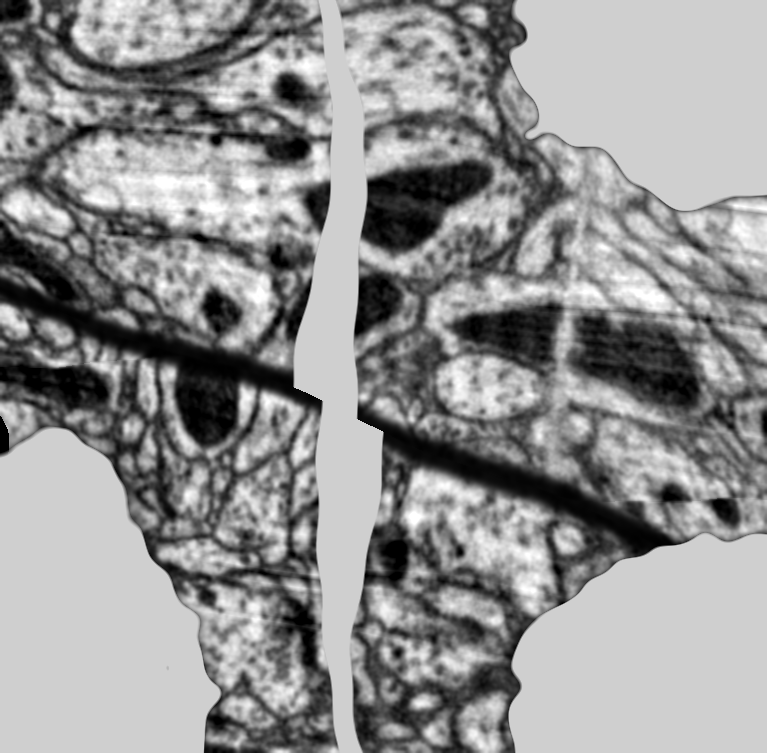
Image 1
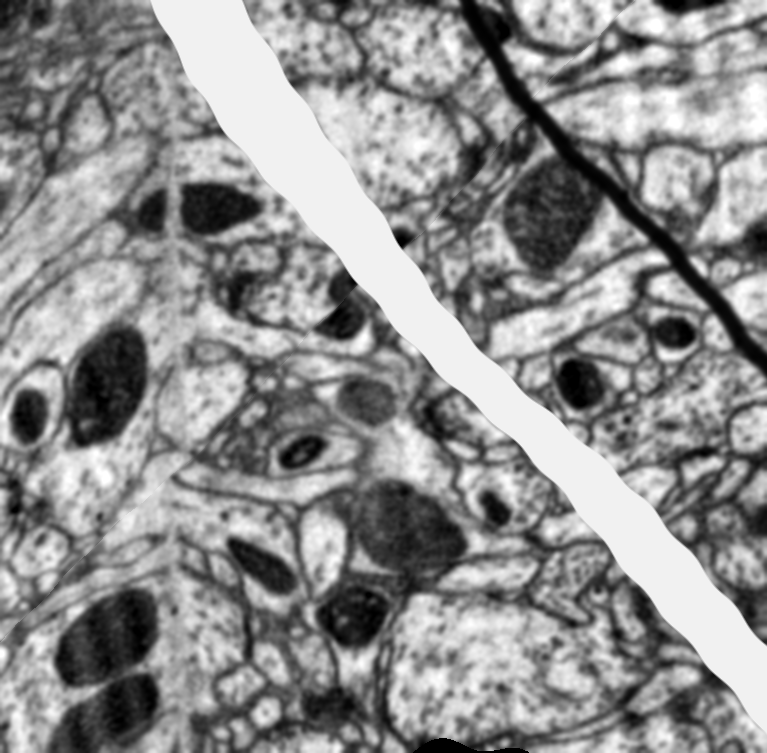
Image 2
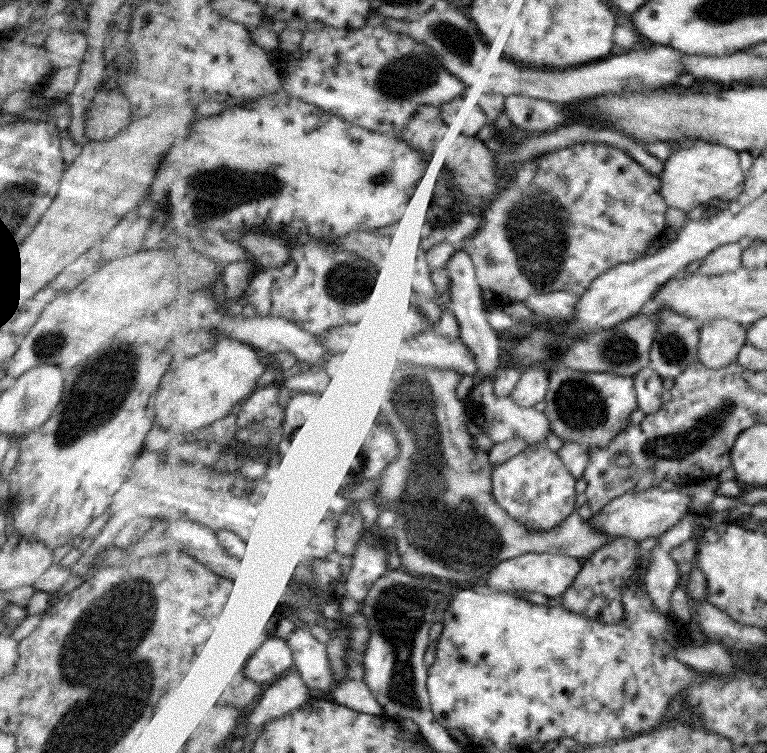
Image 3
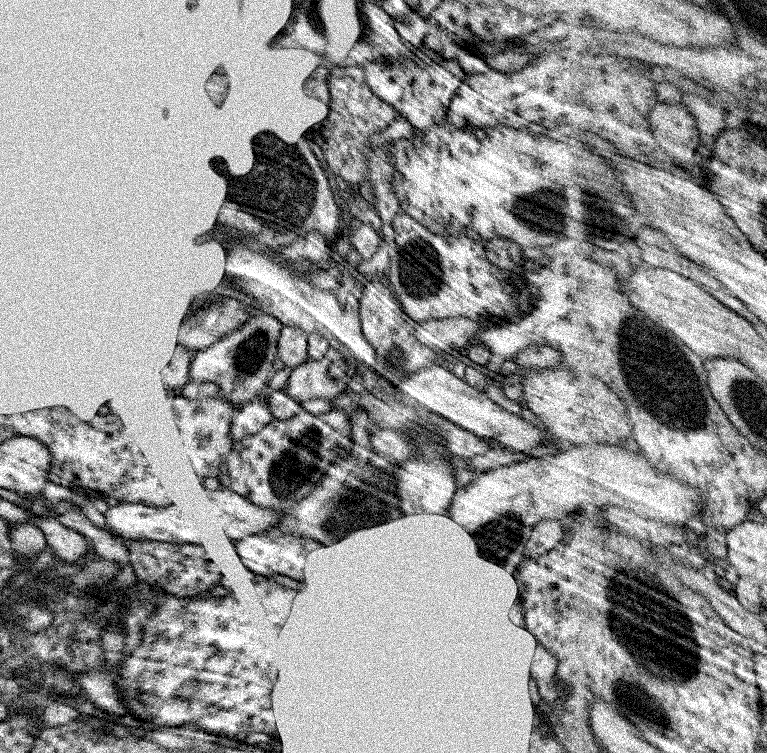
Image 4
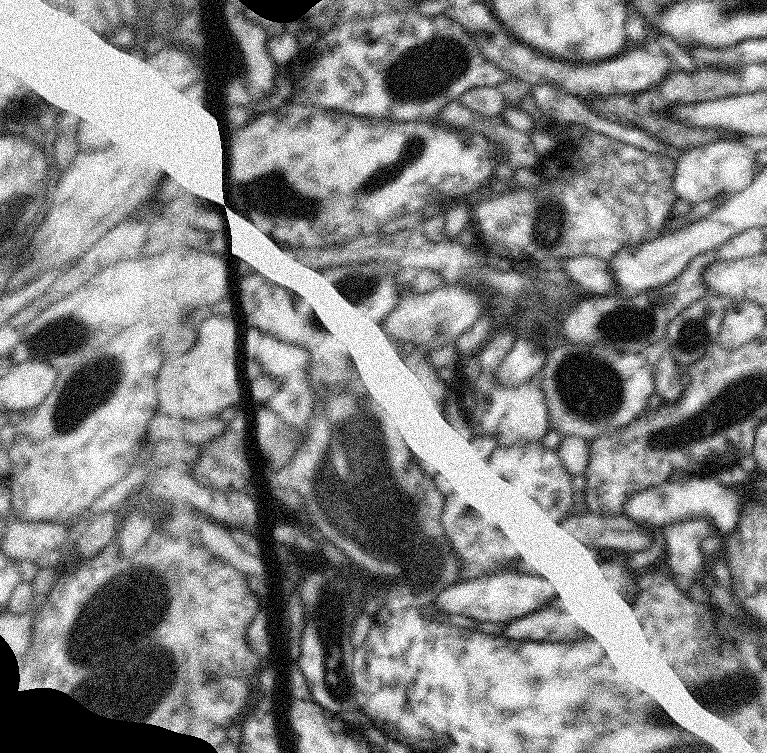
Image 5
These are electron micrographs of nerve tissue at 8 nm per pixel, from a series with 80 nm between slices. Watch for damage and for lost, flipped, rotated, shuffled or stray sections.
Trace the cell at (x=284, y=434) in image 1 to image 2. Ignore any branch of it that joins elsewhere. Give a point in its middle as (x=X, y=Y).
(x=460, y=420)

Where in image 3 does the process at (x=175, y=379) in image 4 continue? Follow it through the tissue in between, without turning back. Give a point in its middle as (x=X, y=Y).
(x=648, y=385)

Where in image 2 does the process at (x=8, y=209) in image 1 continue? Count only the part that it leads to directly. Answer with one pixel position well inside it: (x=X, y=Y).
(x=670, y=176)

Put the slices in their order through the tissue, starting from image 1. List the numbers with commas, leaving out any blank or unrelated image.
1, 5, 3, 2, 4

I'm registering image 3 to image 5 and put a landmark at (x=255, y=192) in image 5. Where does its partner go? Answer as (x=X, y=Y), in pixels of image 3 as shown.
(x=254, y=179)

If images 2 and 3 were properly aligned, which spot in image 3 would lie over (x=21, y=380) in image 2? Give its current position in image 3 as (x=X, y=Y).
(x=21, y=376)

